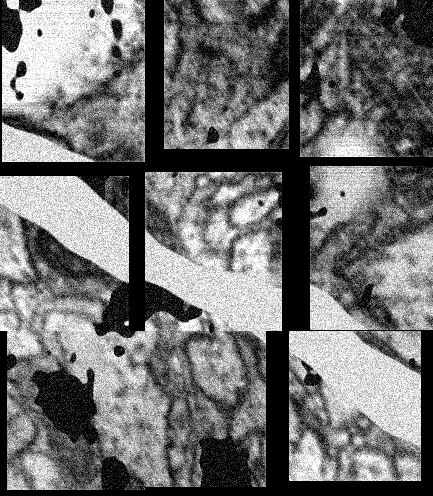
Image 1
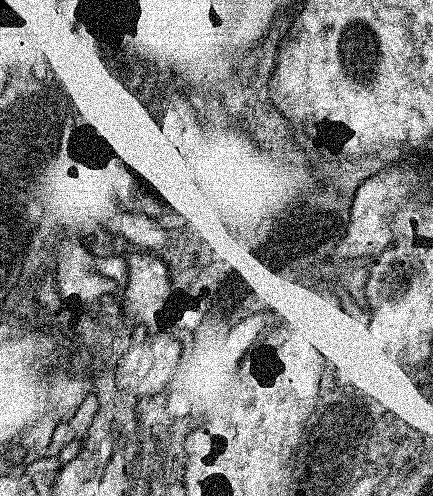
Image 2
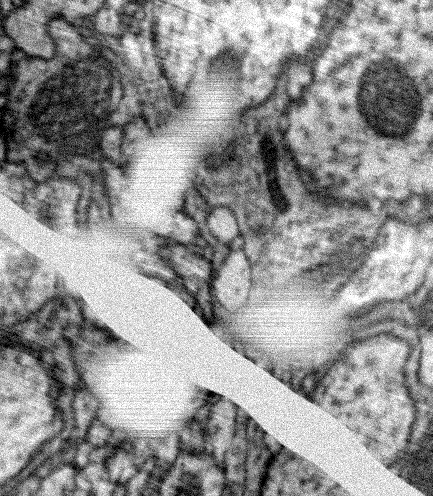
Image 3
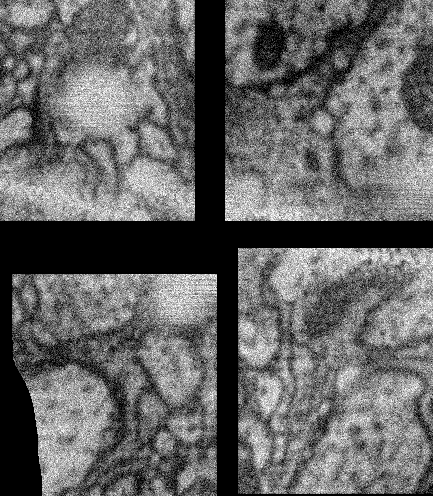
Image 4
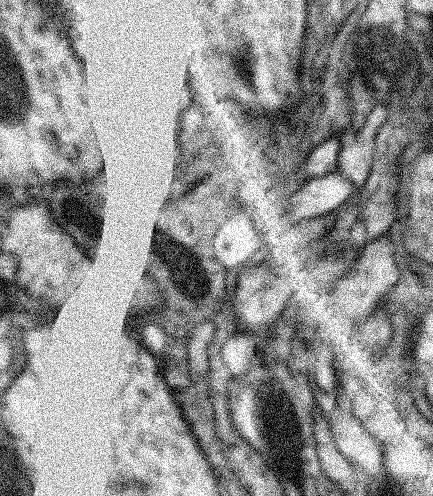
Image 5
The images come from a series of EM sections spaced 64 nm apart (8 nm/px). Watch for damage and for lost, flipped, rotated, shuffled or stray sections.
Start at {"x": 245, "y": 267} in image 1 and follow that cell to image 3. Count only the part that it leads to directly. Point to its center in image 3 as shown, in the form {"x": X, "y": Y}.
{"x": 194, "y": 270}

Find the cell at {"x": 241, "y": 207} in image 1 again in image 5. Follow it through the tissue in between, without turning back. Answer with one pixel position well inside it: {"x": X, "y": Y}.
{"x": 321, "y": 195}

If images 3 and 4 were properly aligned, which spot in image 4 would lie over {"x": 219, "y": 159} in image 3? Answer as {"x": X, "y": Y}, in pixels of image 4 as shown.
{"x": 257, "y": 119}

